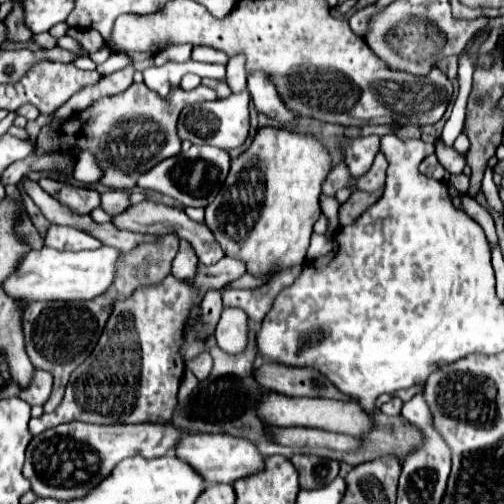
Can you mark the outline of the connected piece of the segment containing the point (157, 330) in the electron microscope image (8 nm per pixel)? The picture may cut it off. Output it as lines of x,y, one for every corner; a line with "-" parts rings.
222,257
216,265
200,265
196,269
196,275
192,279
176,279
174,275
168,275
158,285
142,285
138,287
130,297
120,299
112,305
112,313
106,321
104,333
100,335
100,341
96,343
92,355
70,375
66,395
62,403
48,415
42,415
38,419
30,419
30,431
32,435
44,433
46,429
52,429
60,423
68,421
86,421
86,423
166,423
172,417
172,411
176,407
176,393
178,385
184,377
186,365
180,355
180,347
184,343
184,323
192,311
194,305
202,301
206,291
210,289
222,289
226,283
238,279
246,273
244,263
238,259

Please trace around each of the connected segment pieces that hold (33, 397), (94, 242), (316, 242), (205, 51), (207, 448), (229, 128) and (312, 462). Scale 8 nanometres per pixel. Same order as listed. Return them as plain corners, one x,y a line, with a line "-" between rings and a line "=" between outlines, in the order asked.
34,369
30,385
22,389
18,397
30,405
44,405
46,399
50,397
50,391
52,391
52,373
=
50,223
48,231
46,231
44,245
58,249
58,251
82,251
82,249
102,247
102,243
98,239
94,239
92,235
78,231
74,227
60,227
54,223
=
312,233
312,243
310,243
310,249
308,249
308,259
312,257
320,257
324,253
328,253
332,249
332,237
328,235
318,235
318,233
=
194,47
192,49
192,59
202,61
202,63
220,63
220,65
228,63
228,57
222,51
212,51
208,47
=
196,433
196,435
184,435
184,439
178,441
176,453
178,459
200,471
200,475
206,479
208,485
214,483
234,483
236,479
242,479
246,475
262,471
264,463
256,447
248,439
240,437
228,437
228,435
208,435
208,433
=
244,91
238,95
230,95
228,99
222,99
222,101
216,99
216,101
204,101
204,103
184,107
184,111
180,113
180,121
178,121
180,139
182,141
188,139
194,145
216,145
222,149
242,147
250,129
248,101
250,101
250,95
248,91
=
294,455
290,459
300,475
300,487
302,489
318,489
334,481
338,475
340,465
336,461
322,461
316,455

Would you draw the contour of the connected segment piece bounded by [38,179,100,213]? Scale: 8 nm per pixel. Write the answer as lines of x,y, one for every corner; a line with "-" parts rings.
40,179
38,183
50,197
70,207
74,213
90,213
92,209
100,205
100,193
96,193
94,189
74,187
68,183
54,181
54,179

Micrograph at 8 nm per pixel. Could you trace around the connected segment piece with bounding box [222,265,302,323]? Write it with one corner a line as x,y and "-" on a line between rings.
298,265
294,269
284,269
258,289
226,289
222,293
222,303
224,303
224,307
240,307
248,315
250,321
260,323
264,319
264,315
270,311
280,289
284,289
286,285
292,285
294,279
298,277
300,269
302,269
302,265

